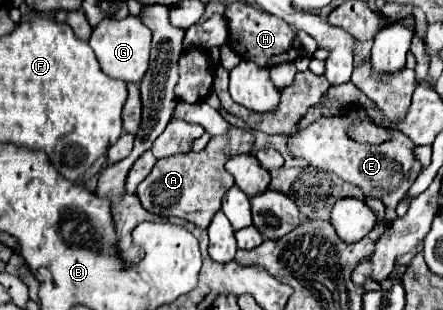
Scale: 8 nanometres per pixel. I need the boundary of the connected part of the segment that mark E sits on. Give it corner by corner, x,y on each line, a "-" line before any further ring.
351,107
345,117
333,117
333,119
321,117
303,131
299,131
297,135
293,135
293,139
287,139
287,145
295,157
305,159
309,165
321,171
335,173
343,181
361,187
365,195
383,201
385,221
391,223
395,219
397,203
405,197
405,191
409,191
413,179
417,179
417,175
421,173
421,163
415,157
415,143
411,143
411,139
401,135
399,131
391,131
393,139
381,145
363,145
349,139
347,137
349,125
359,123
359,117
363,115
365,113
361,111
361,107

